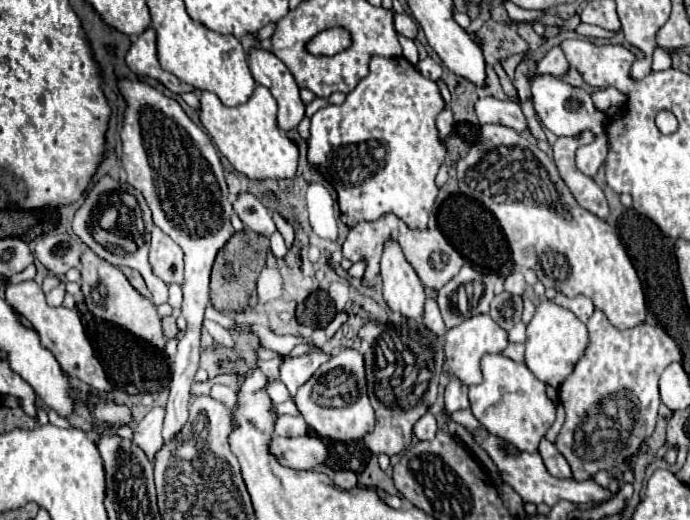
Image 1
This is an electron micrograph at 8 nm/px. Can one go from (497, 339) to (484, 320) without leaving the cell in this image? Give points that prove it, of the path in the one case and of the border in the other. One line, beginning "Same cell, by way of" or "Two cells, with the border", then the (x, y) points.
Same cell, by way of (489, 332)

